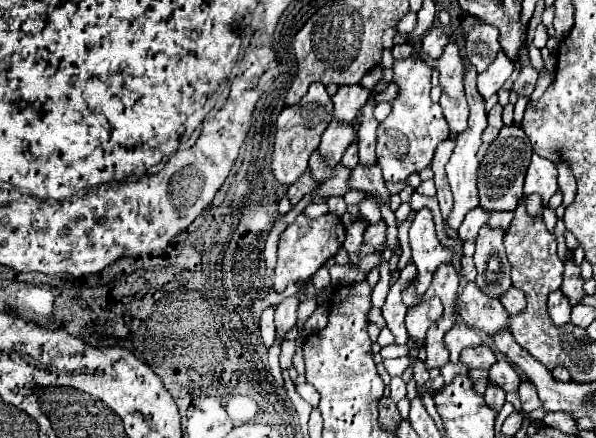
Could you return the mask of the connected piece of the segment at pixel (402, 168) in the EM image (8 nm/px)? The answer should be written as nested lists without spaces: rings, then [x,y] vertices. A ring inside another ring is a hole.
[[[410,55],[408,59],[396,59],[392,69],[398,95],[392,101],[390,115],[378,125],[376,153],[384,181],[406,181],[408,175],[418,173],[430,165],[434,149],[442,139],[450,137],[450,129],[440,105],[430,99],[432,67],[422,57]]]

